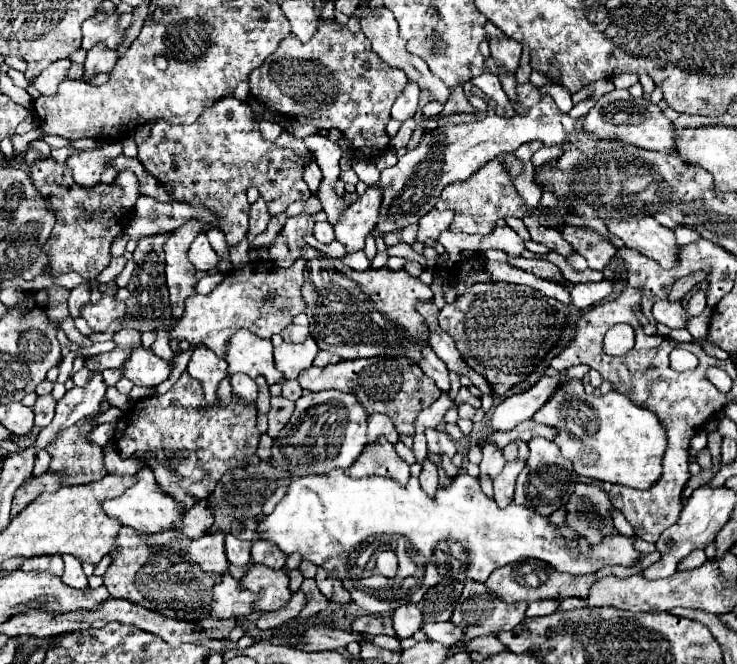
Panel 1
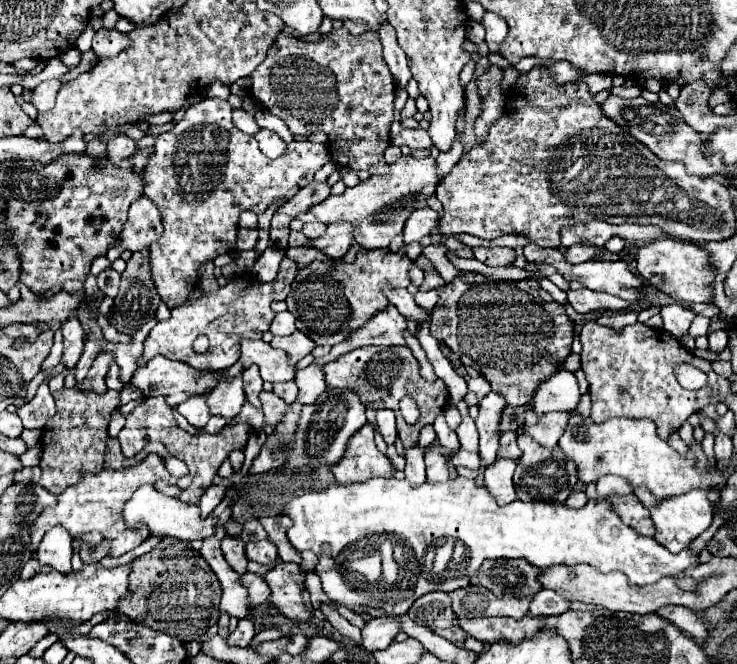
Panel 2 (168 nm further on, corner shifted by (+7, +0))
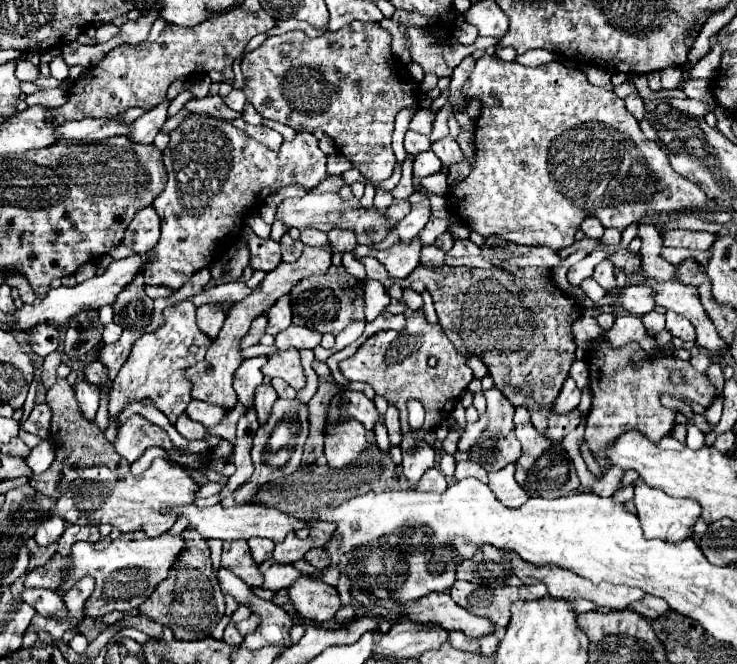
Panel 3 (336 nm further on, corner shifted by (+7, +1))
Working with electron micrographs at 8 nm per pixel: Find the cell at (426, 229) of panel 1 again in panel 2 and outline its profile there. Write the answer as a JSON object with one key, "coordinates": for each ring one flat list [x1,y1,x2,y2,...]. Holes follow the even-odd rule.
{"coordinates":[[420,208,414,210,412,216,406,220,404,226,404,242,416,242,422,240,424,236,430,236,430,232,434,230,434,226,438,224,438,212,432,208]]}

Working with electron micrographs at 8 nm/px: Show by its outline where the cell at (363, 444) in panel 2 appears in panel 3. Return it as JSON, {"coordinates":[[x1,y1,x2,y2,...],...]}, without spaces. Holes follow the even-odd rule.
{"coordinates":[[352,419,330,425,324,431,324,455,328,459,328,467,340,469,356,461,358,455,366,449,366,435,366,429]]}

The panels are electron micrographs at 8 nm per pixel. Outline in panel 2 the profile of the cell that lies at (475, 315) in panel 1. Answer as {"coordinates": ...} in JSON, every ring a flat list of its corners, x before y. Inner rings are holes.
{"coordinates":[[462,272,440,292,440,300,432,310,430,334,444,342,464,366,480,372,492,386,492,392,504,396,506,404,522,406,528,404,538,384,556,372,556,366,570,354,570,346,576,334,574,322,566,316,562,304,554,302,548,292,544,292,536,280,508,282,492,280,476,272]]}

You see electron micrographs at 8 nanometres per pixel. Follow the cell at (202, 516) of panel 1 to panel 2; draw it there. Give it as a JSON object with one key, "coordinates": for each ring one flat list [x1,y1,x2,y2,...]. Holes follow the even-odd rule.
{"coordinates":[[224,480,222,484,218,484,218,486,210,486,204,494,202,494,202,498,200,498,200,518,204,520,204,518,208,518,210,514,212,514,212,510,218,506,218,502,222,500,222,496,224,496,224,490,228,488,228,484,230,484,230,480]]}

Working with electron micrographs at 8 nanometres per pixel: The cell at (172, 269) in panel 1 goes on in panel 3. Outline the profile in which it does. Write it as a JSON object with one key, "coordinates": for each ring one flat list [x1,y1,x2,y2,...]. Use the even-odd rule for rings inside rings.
{"coordinates":[[192,113,178,125,178,129,170,133,170,143,164,149,164,165,168,171,168,185,154,201,154,209,162,221,162,237,154,247,156,259,148,263,144,271,144,281,148,285,162,283,172,289,180,289,196,271,208,267,226,249,230,249,234,245,238,223,244,219,246,211,256,209,270,193,296,183,312,189,328,177,326,155,320,151,318,139,310,131,296,133,292,141,284,141,278,151,272,151,252,137,244,135,228,121,214,119,204,113]]}

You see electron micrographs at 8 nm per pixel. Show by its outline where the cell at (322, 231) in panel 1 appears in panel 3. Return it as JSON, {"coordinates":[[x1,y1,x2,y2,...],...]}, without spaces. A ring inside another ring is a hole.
{"coordinates":[[304,229,302,235,300,235,300,241,304,245,308,245,308,247,324,247,324,245,328,245,326,233,316,231,316,229]]}

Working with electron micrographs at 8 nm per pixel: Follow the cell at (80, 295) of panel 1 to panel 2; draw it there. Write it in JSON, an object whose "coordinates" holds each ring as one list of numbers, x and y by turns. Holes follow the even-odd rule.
{"coordinates":[[74,312,64,324,62,324,62,334,64,334,64,354,62,354,62,362,66,364,68,370,72,370,76,366,76,362,82,356,82,348,84,348,84,330,78,322,78,314]]}

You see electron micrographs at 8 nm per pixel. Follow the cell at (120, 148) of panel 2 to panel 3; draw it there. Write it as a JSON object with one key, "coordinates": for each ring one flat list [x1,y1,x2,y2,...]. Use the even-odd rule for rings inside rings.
{"coordinates":[[164,99,160,105,156,105,154,109,150,109,148,113,144,113,140,119,136,119,132,123,132,133,130,133,130,139,142,143,142,145,148,145,154,141,154,137,158,135,158,131,162,129,162,125,166,123,168,119,168,109,170,107,170,101]]}

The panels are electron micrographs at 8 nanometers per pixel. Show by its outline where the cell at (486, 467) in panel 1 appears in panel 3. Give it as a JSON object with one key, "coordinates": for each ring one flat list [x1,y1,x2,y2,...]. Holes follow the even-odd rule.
{"coordinates":[[496,387,484,391,484,397,488,401,486,413,490,417,490,423,484,433,508,434,515,427,513,422,514,405]]}

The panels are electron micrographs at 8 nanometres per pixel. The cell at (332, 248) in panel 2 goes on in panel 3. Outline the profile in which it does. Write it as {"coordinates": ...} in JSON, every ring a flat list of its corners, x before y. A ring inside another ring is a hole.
{"coordinates":[[330,245,328,247,306,247,302,257,294,263,280,263,276,269,268,271,266,277,262,279,262,283,248,295,244,297,242,301,234,303,234,307,230,309,226,321,224,321,224,327,218,335,218,339,210,345,208,349,208,357,202,361,202,363,196,363,194,367,190,367,186,371,188,379,192,381,192,399,198,399,198,401,206,401,206,403,212,403,212,405,218,405,226,411,232,411,238,403,236,399,236,393,232,389,232,379,234,379,234,371,242,365,242,349,240,349,240,341,242,337,248,333,252,321,260,315,264,315,282,295,290,293,292,287,296,283,300,283,304,277,310,277,310,275,322,275,326,273,326,269,332,265,332,249]]}

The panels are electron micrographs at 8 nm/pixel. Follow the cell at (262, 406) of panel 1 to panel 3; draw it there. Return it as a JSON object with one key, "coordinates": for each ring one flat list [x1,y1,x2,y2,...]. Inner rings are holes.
{"coordinates":[[252,357,252,359,246,359,234,373,234,391,238,395,238,403,246,407,254,403,254,389,262,385,262,377,264,377,260,371,264,363,266,363,266,357]]}

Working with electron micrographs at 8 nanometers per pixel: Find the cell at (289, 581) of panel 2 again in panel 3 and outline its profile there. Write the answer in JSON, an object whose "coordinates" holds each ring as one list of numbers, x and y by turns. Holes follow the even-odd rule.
{"coordinates":[[304,575,296,579,288,593,296,611,310,621,330,621,342,607,336,587,330,587,318,579,310,579]]}

